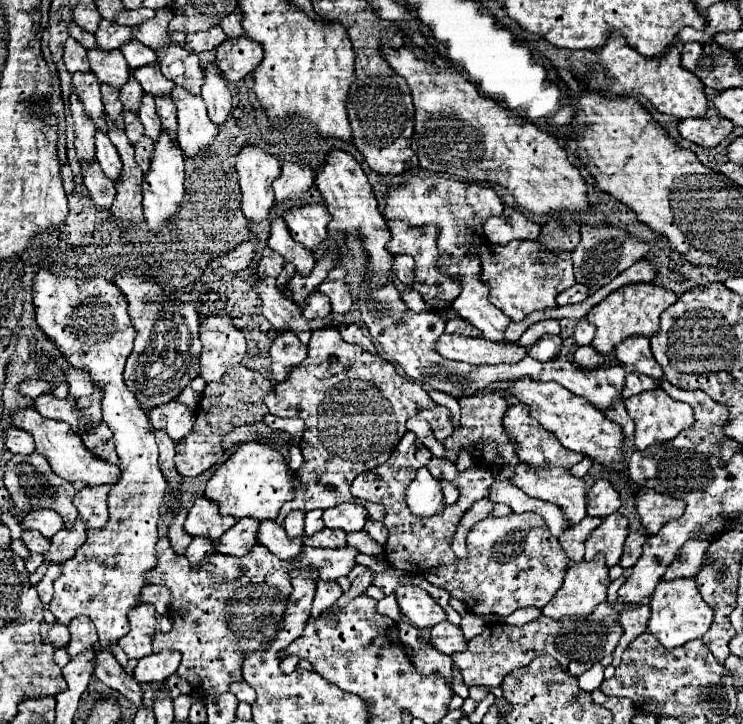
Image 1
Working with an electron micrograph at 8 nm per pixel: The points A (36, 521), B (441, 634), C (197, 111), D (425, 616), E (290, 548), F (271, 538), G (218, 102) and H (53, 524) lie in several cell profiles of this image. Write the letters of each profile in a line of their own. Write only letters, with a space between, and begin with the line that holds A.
A H
B
C
D
E F
G

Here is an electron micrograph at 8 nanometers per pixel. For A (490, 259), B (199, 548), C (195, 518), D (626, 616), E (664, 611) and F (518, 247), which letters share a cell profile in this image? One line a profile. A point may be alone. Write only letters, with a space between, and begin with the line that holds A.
A F
B
C
D
E

